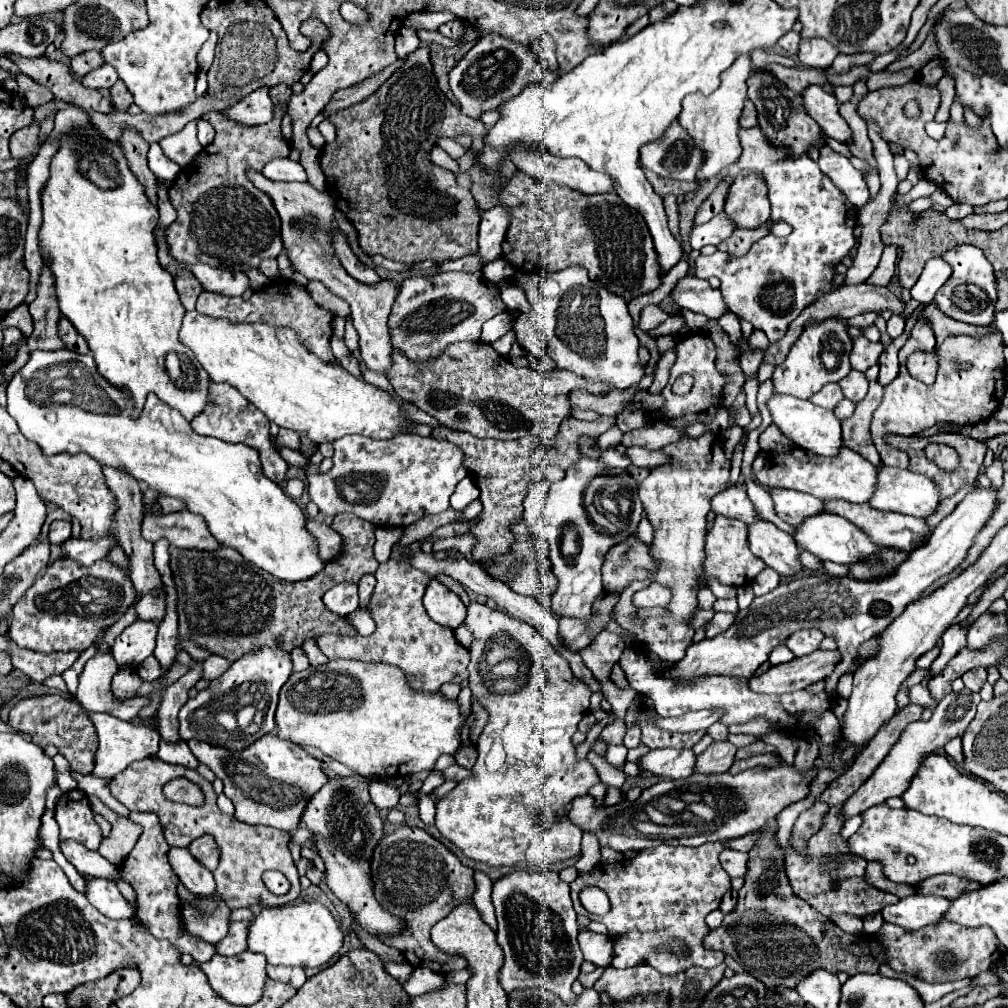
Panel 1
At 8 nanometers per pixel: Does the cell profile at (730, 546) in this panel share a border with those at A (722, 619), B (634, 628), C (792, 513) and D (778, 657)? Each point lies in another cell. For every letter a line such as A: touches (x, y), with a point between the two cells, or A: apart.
A: apart
B: touches (704, 552)
C: apart
D: apart

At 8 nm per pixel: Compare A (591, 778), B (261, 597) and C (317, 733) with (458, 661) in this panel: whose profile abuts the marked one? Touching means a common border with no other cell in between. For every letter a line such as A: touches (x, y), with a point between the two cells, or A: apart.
A: touches (468, 663)
B: touches (336, 633)
C: touches (388, 664)

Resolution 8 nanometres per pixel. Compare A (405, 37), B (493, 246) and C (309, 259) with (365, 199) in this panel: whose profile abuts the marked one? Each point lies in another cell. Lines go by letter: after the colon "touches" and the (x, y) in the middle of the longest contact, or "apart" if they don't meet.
A: touches (411, 52)
B: touches (478, 233)
C: touches (331, 197)

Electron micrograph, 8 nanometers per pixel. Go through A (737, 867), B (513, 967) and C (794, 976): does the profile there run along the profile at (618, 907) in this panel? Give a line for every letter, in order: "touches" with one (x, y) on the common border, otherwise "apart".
A: touches (721, 865)
B: touches (571, 900)
C: touches (711, 948)

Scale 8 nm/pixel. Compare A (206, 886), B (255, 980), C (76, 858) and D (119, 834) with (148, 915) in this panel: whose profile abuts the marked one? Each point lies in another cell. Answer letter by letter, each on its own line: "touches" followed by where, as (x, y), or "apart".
A: touches (171, 866)
B: touches (207, 960)
C: touches (118, 872)
D: touches (137, 840)

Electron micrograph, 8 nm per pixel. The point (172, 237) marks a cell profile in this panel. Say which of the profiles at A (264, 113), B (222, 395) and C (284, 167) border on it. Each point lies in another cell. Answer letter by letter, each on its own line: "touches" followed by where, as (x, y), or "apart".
A: touches (254, 125)
B: apart
C: touches (272, 159)

